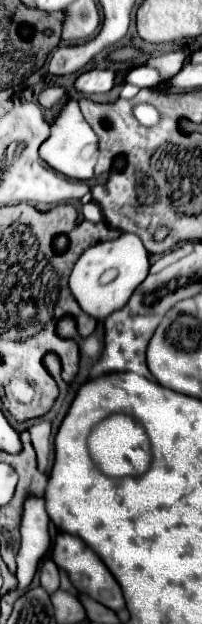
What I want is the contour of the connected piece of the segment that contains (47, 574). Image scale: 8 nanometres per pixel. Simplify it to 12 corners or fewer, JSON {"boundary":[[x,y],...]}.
{"boundary":[[52,559],[40,563],[40,583],[54,593],[60,587],[58,567]]}

